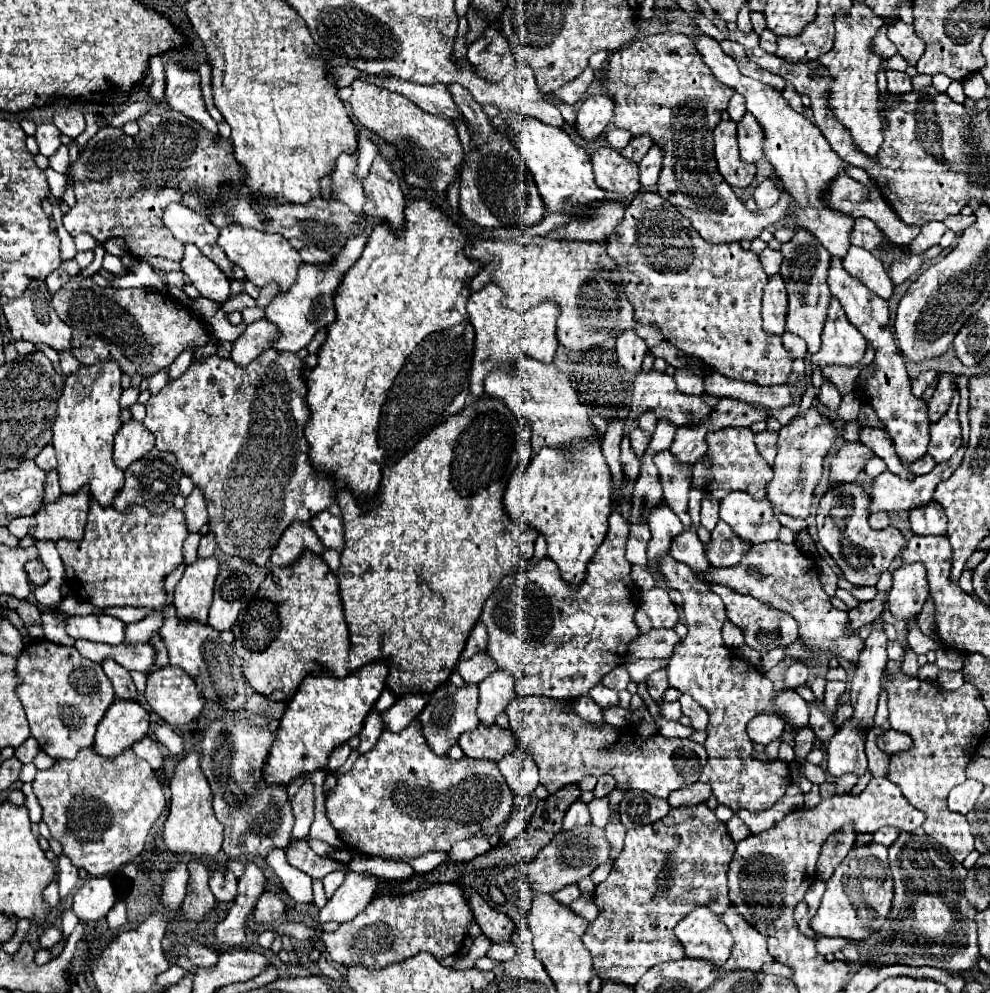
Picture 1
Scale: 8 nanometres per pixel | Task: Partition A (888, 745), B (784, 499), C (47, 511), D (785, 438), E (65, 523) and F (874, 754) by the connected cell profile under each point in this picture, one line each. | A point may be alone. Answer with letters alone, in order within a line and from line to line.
A
B D
C E
F

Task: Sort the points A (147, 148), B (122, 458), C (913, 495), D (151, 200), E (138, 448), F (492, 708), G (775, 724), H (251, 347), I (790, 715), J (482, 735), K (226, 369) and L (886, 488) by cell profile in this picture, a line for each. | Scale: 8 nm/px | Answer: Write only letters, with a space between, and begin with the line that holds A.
A D
B E
C L
F
G
H
I
J
K

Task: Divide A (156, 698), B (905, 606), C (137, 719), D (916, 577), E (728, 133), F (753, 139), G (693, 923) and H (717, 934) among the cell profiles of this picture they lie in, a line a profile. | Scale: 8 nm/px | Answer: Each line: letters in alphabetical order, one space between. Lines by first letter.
A
B D
C
E
F
G H

